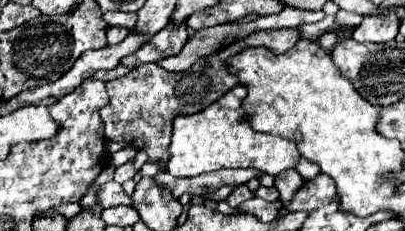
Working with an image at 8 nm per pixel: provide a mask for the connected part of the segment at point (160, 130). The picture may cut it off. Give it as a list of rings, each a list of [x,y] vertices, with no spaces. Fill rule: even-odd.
[[[279,29],[279,31],[261,31],[251,33],[245,39],[239,39],[225,49],[197,59],[197,63],[183,71],[183,73],[171,73],[163,71],[157,63],[145,63],[135,69],[131,69],[127,75],[117,77],[113,81],[107,81],[109,91],[109,103],[101,111],[101,119],[105,123],[105,137],[109,141],[131,145],[137,151],[147,151],[149,163],[159,163],[165,167],[167,163],[167,147],[171,141],[173,131],[173,119],[177,115],[191,115],[199,113],[213,101],[217,101],[221,95],[225,95],[229,89],[237,85],[235,75],[227,71],[225,59],[239,53],[243,47],[267,47],[273,53],[285,53],[301,39],[299,29]]]

